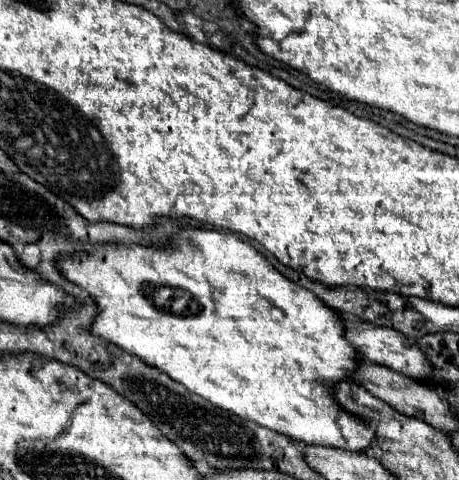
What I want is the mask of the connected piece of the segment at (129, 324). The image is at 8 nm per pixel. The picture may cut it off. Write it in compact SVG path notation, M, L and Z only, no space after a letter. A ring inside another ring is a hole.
M186 228L166 248L100 244L92 254L60 256L58 268L70 282L82 286L96 298L100 306L100 314L92 326L96 336L156 366L190 392L302 444L366 452L376 442L374 426L346 412L334 398L336 386L350 382L354 368L362 362L360 352L344 336L344 320L314 292L282 276L254 246L234 234ZM162 286L182 288L192 294L192 314L178 316L158 310L154 294Z

